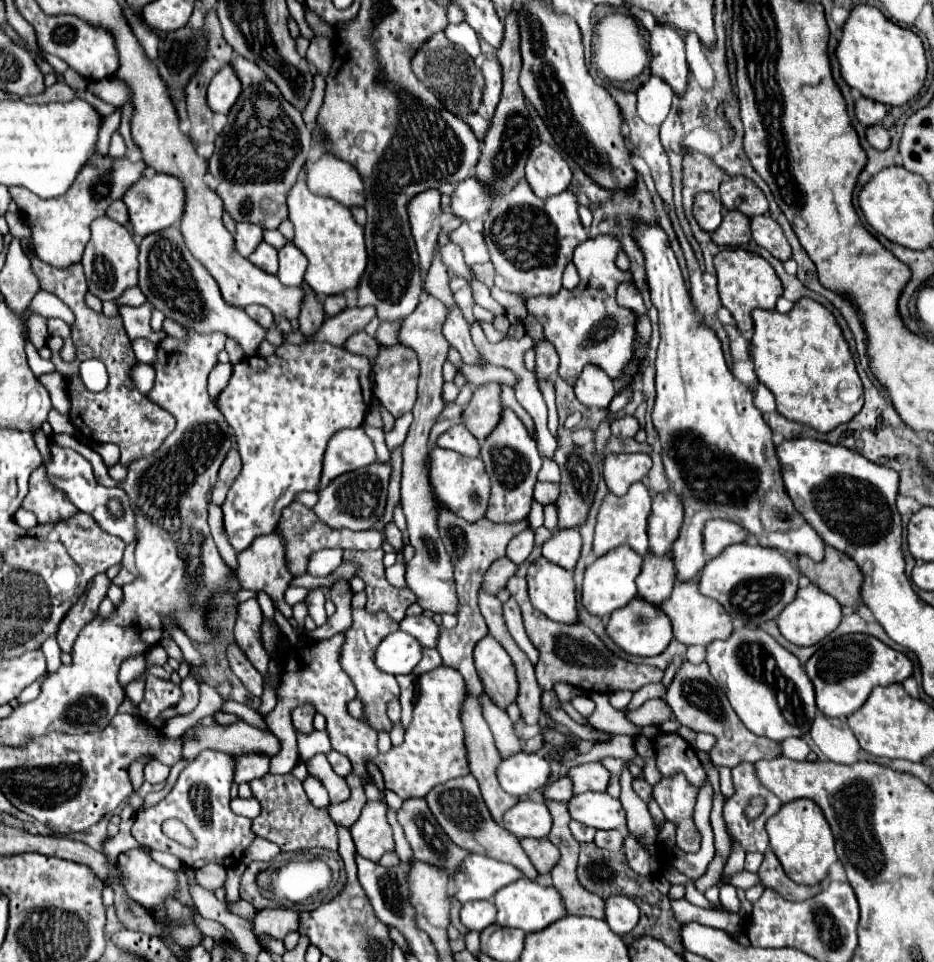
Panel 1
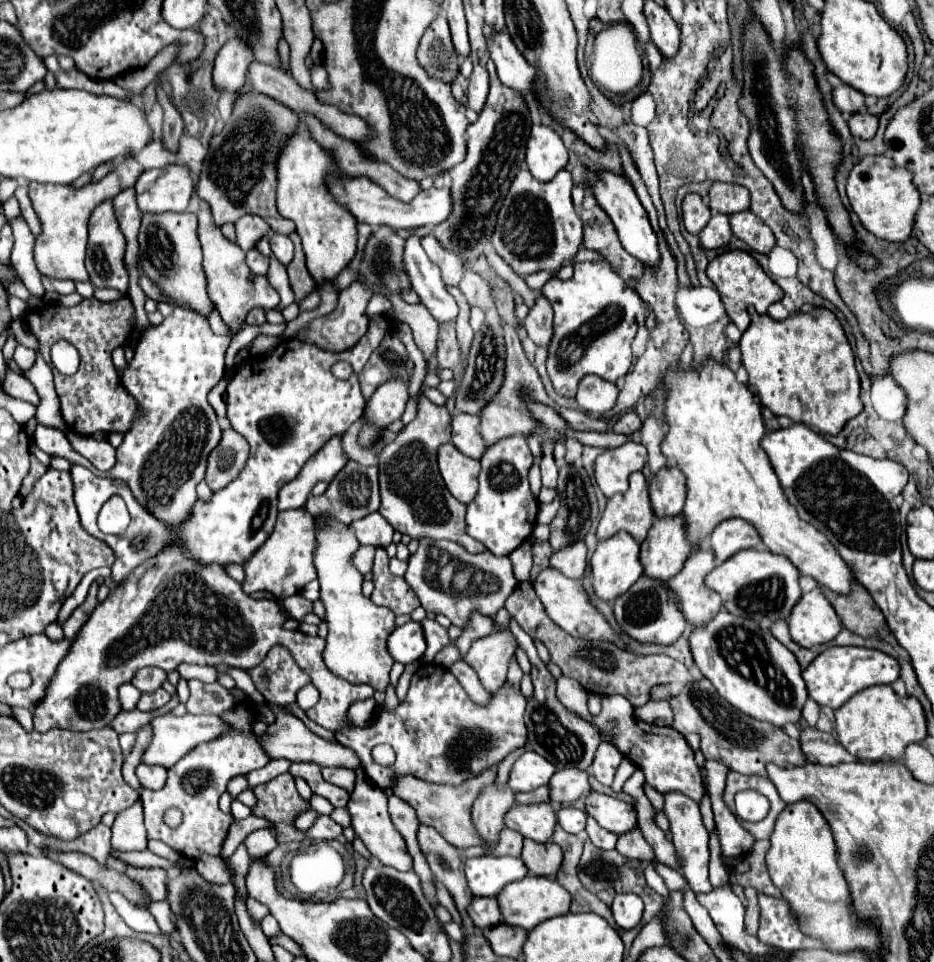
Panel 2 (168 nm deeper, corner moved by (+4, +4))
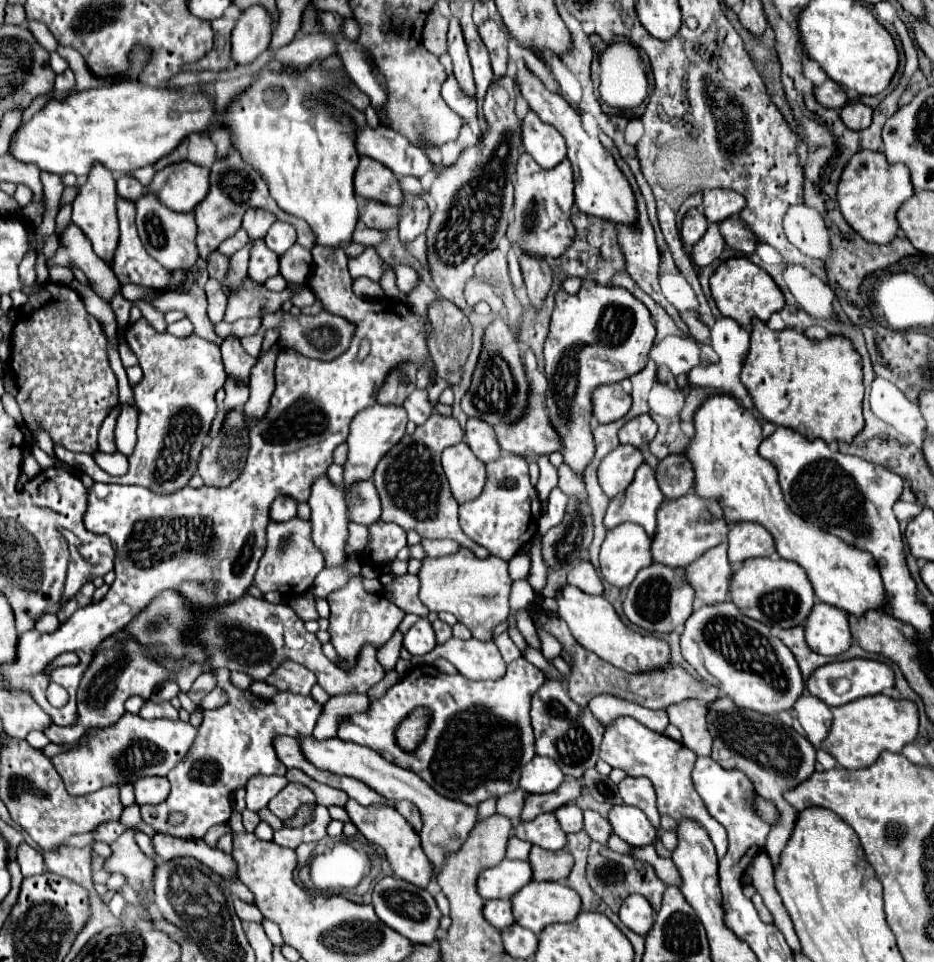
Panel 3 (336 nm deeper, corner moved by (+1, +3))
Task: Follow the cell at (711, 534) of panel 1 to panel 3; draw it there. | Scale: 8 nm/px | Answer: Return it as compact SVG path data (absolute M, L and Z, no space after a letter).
M759 523L733 525L727 543L729 543L729 561L733 565L753 557L771 557L775 553L775 541L771 533Z

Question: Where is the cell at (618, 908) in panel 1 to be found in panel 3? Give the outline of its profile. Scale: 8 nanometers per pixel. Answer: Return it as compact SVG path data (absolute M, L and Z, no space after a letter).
M629 895L621 905L619 917L631 931L635 931L637 935L643 935L643 937L651 931L651 927L655 923L653 907L643 895Z

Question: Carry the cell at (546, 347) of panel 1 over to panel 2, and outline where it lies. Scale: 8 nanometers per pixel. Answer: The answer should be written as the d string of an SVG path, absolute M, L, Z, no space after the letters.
M538 294L534 308L530 310L524 328L528 332L528 338L538 346L538 348L548 348L550 338L552 338L552 308L550 302L544 300L544 296Z

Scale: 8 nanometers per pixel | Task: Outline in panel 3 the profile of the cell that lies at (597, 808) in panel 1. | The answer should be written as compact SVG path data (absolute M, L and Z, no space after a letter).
M615 805L609 813L609 821L613 831L633 847L653 845L657 841L657 829L637 807Z

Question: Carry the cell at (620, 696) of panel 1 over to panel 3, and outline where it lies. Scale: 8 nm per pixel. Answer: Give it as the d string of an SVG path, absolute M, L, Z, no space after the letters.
M619 717L613 725L607 727L607 731L603 735L599 757L603 761L607 761L611 767L623 769L627 775L647 777L653 783L655 793L657 793L659 815L669 815L675 821L681 821L681 819L697 821L709 833L709 839L715 845L717 857L721 859L727 853L725 829L721 829L721 825L717 825L717 821L713 821L713 817L709 817L709 813L705 813L705 805L697 797L697 791L693 789L691 771L693 771L697 755L691 749L687 749L685 745L681 745L661 733L647 729L645 725L641 725L639 721L635 721L631 717Z

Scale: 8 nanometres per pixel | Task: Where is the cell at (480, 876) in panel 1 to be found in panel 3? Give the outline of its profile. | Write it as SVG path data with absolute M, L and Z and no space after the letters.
M503 859L497 867L485 869L479 875L477 889L485 899L511 899L531 879L533 873L527 861Z

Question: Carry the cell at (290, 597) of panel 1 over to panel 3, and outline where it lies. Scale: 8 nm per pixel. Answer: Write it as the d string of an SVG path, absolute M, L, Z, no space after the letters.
M347 557L347 561L339 567L329 567L329 569L323 569L317 579L315 579L315 585L313 585L313 595L315 597L327 597L329 593L341 589L347 585L347 581L353 577L353 575L359 575L361 573L361 563L359 563L359 557Z

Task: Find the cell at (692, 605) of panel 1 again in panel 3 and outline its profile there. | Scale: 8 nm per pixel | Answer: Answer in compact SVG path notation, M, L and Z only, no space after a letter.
M727 543L705 551L697 561L693 561L693 565L687 565L687 579L695 589L697 603L715 605L727 601L731 583Z

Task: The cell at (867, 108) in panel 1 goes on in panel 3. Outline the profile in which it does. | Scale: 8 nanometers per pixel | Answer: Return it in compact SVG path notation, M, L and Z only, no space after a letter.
M827 79L821 85L815 85L813 95L815 95L817 103L821 103L821 105L825 105L829 109L841 109L849 101L847 95L841 91L841 87L831 79Z

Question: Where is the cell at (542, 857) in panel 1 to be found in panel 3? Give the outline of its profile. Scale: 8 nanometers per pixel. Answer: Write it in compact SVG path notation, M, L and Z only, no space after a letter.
M533 847L529 863L535 881L565 881L573 869L573 857L565 849L545 851L541 847Z

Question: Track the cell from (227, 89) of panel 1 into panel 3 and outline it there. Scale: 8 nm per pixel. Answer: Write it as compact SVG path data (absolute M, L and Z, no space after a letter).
M263 5L247 7L237 19L231 35L233 59L243 65L257 59L257 55L269 47L273 27L273 17Z

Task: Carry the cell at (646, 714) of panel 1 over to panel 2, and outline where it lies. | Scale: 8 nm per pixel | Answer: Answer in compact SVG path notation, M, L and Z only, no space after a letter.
M562 675L556 681L556 696L558 700L570 708L570 712L576 712L576 716L582 716L582 720L594 722L594 716L588 712L589 692L576 680Z

